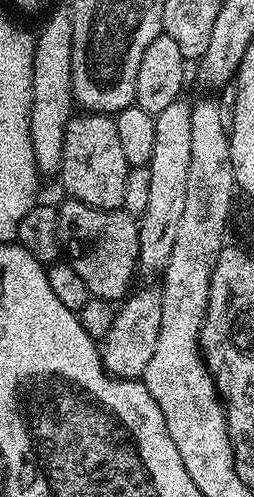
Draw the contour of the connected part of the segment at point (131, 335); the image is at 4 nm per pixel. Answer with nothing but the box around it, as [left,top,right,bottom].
[99,287,163,380]

